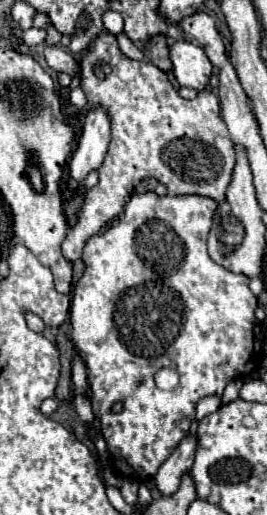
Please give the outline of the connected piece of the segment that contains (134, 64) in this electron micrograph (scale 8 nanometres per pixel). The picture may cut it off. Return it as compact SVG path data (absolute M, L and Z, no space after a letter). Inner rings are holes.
M106 31L82 55L80 75L88 107L104 105L110 111L112 141L100 167L96 191L86 195L78 223L62 243L64 257L70 261L80 259L88 237L100 233L124 211L128 195L144 177L156 177L168 187L168 195L194 193L212 197L218 203L226 199L236 153L220 117L220 101L212 91L198 93L194 99L182 99L164 71L148 61L134 61L122 55L116 37ZM98 61L106 63L104 77L96 71Z

